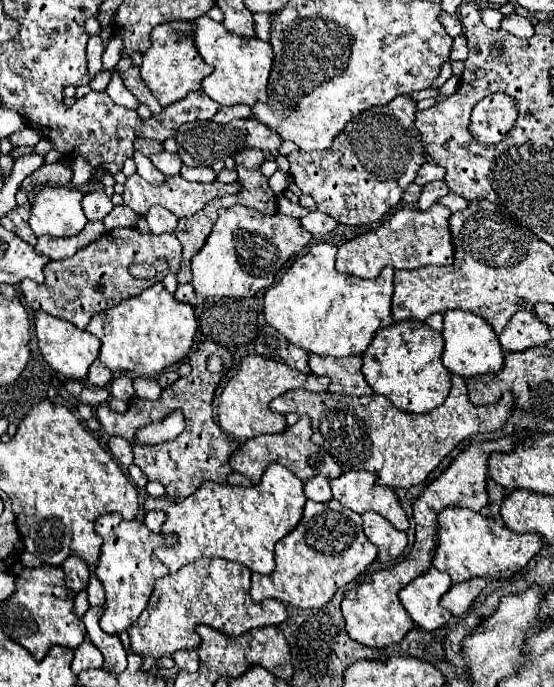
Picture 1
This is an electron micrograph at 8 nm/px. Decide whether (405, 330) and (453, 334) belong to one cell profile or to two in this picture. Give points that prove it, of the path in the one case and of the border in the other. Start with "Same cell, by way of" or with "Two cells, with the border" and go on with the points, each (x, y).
Two cells, with the border (442, 332), (442, 336), (444, 339), (444, 353), (442, 356), (443, 365), (447, 367), (447, 369), (449, 369), (449, 372), (453, 374)

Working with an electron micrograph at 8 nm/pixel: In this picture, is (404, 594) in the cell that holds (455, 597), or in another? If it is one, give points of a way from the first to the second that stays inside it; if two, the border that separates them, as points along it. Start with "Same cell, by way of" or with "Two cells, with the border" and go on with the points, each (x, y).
Two cells, with the border (452, 584), (447, 593), (441, 597), (440, 604), (441, 607), (444, 607), (451, 613), (454, 619)

